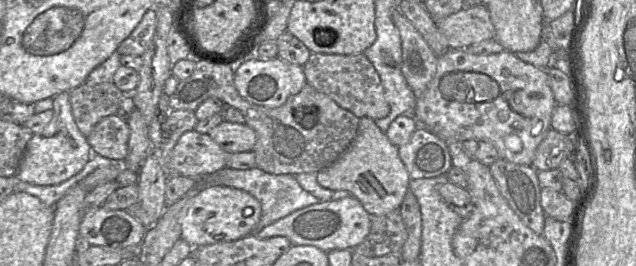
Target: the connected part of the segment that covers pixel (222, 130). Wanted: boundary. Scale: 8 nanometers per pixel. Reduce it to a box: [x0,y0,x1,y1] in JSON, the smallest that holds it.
[208,121,256,153]

